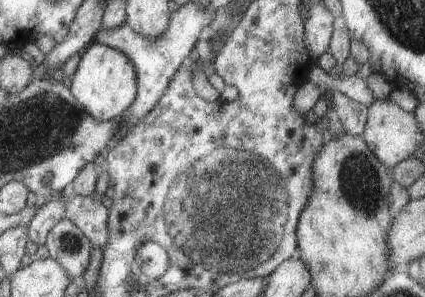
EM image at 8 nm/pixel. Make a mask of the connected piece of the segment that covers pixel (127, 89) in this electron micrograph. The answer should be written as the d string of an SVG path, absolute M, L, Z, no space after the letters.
M93 42L86 46L86 51L80 56L74 74L68 79L69 90L84 106L84 110L94 118L104 122L120 117L134 102L136 96L136 70L125 54L116 48Z

